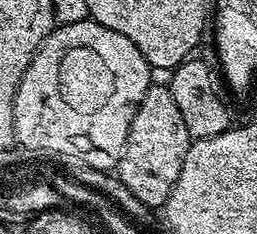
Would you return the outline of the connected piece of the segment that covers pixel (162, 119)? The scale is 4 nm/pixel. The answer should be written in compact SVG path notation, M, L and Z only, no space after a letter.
M151 84L133 115L133 123L129 123L129 135L117 166L120 183L143 205L151 209L166 206L192 140L170 88Z

